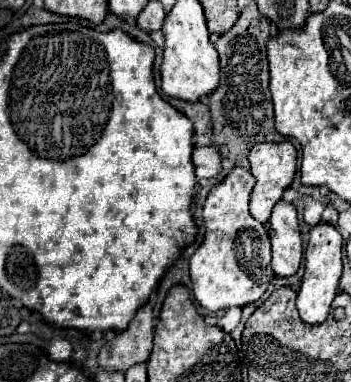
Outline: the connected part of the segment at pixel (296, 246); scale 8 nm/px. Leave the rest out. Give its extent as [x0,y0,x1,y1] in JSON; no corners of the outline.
[269,200,303,276]

